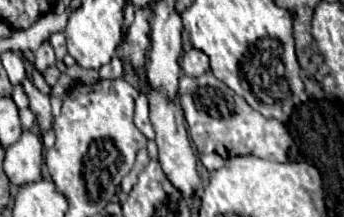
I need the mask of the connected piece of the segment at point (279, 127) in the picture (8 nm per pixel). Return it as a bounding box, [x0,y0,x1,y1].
[180,72,292,162]

